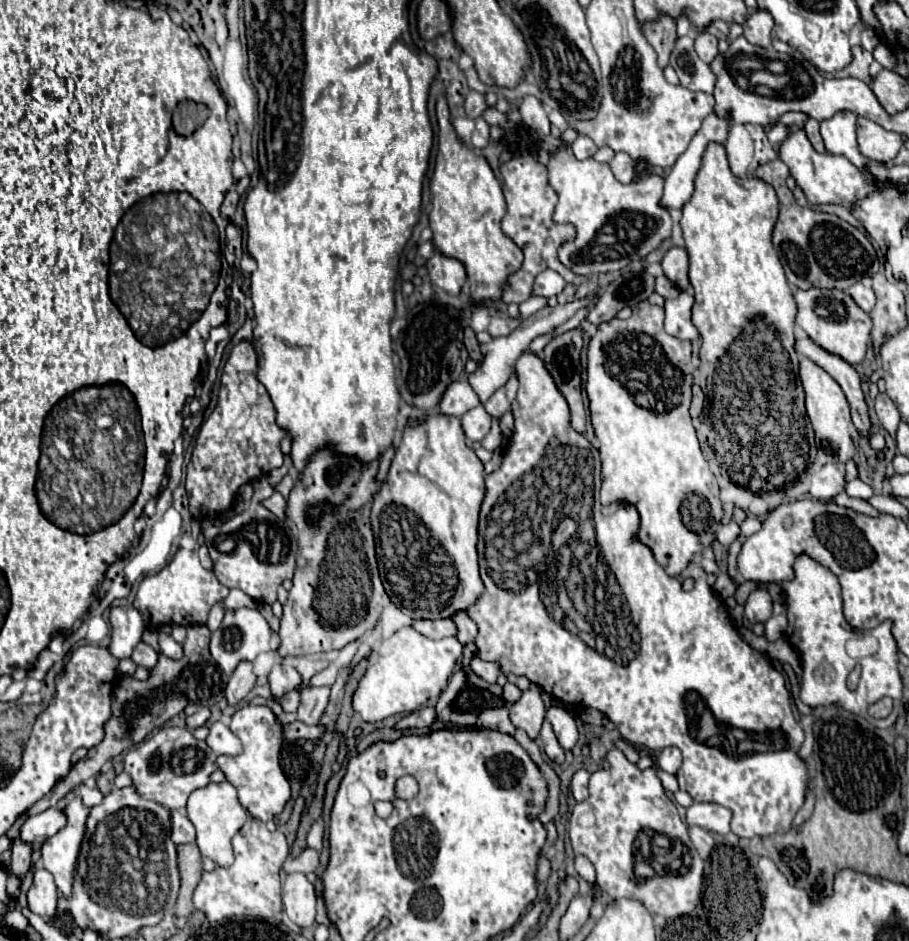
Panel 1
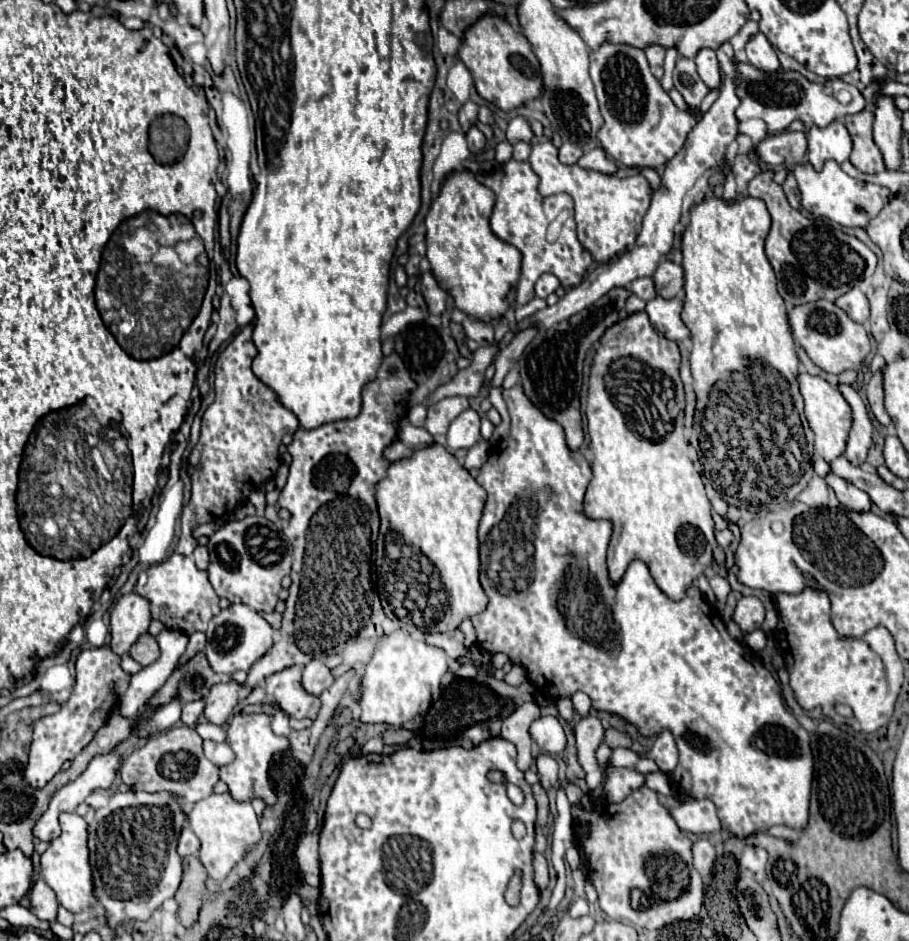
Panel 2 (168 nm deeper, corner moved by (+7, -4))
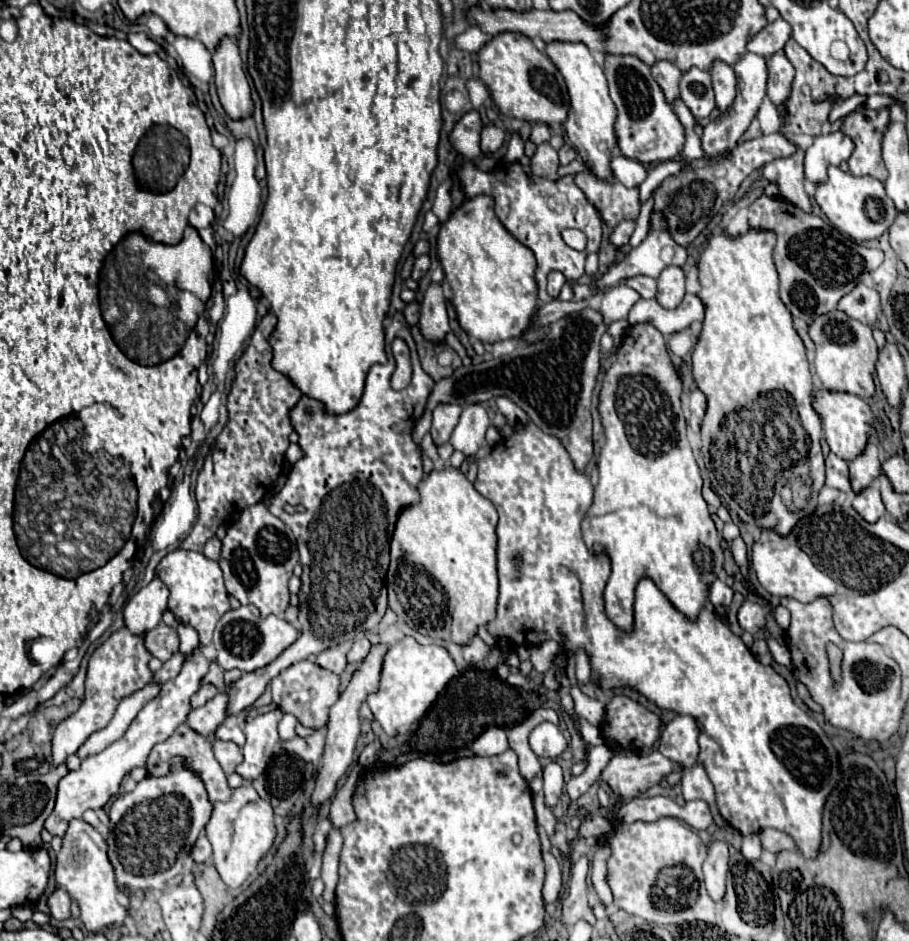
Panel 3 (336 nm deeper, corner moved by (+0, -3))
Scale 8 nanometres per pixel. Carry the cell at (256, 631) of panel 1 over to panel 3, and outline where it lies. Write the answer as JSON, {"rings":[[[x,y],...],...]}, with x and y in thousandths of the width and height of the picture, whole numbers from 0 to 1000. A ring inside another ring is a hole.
{"rings":[[[273,642],[273,644],[264,644],[262,648],[253,648],[242,657],[242,661],[235,670],[233,684],[238,689],[238,704],[246,712],[262,710],[266,714],[279,714],[279,712],[297,706],[299,701],[304,701],[319,684],[323,684],[328,680],[328,676],[330,676],[328,667],[323,667],[312,657],[308,657],[308,655],[286,657],[284,646]]]}

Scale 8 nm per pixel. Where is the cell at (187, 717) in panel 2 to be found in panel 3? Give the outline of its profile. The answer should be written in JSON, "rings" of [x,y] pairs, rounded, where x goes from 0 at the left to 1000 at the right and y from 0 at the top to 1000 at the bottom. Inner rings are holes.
{"rings":[[[222,727],[220,733],[211,740],[211,752],[218,752],[222,748],[227,748],[231,742],[235,742],[240,738],[240,733],[235,731],[235,727]]]}

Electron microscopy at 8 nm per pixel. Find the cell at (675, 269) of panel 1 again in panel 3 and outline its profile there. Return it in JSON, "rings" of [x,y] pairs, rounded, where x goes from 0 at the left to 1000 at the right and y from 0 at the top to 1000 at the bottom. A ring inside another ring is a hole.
{"rings":[[[746,283],[733,285],[724,295],[724,312],[722,319],[730,327],[744,327],[752,317],[752,289]]]}

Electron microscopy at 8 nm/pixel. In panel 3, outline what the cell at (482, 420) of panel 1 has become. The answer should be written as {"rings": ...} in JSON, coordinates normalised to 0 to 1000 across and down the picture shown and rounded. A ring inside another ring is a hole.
{"rings":[[[528,429],[510,431],[506,440],[506,448],[502,451],[495,463],[495,472],[499,474],[499,478],[506,478],[510,482],[510,491],[506,495],[510,504],[515,502],[515,493],[517,493],[515,487],[521,485],[528,478],[528,474],[532,472],[532,461],[537,453],[539,453],[539,444]]]}

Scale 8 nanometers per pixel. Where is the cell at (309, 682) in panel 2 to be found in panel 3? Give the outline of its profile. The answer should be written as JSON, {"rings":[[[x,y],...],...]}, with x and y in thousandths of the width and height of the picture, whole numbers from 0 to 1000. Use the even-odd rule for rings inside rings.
{"rings":[[[376,682],[376,684],[359,689],[359,693],[354,693],[348,699],[348,706],[356,708],[370,716],[376,716],[376,712],[381,710],[381,693],[385,691],[385,687],[387,687],[387,682]]]}

